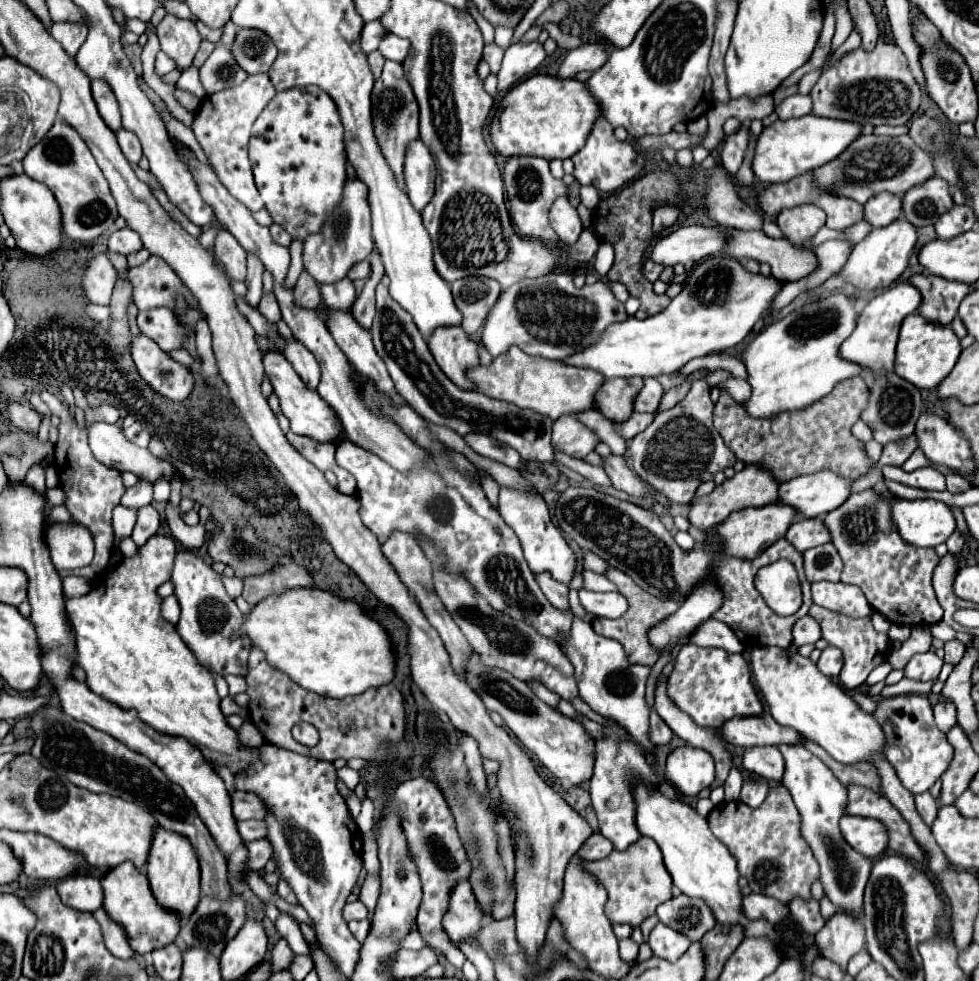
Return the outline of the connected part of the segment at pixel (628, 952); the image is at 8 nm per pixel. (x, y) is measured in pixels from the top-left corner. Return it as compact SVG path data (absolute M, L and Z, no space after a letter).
M626 938L620 942L620 958L628 964L634 964L638 956L638 944L632 938Z

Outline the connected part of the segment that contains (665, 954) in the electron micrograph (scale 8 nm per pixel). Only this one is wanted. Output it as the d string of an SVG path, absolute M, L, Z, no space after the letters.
M656 924L654 930L650 932L650 948L654 952L654 956L664 958L664 960L678 960L692 944L694 940L682 936L676 930L670 930L666 924Z

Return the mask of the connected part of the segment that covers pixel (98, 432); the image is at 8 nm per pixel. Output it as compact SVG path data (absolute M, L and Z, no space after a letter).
M90 424L88 444L96 460L102 460L102 464L116 470L130 470L138 478L150 480L152 484L162 476L170 482L174 476L174 468L170 462L158 460L146 448L138 448L128 442L118 424Z

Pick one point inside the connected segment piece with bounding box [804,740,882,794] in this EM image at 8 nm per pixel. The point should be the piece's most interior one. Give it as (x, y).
(863, 773)

